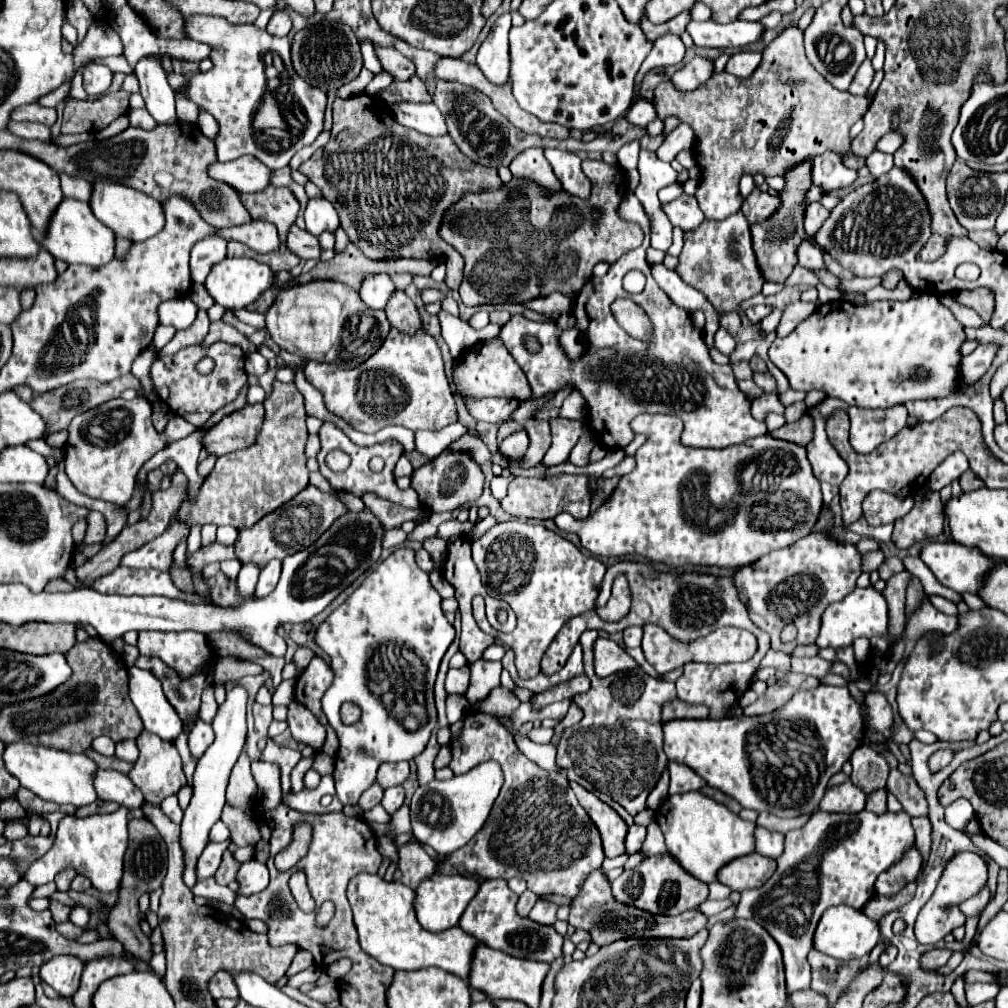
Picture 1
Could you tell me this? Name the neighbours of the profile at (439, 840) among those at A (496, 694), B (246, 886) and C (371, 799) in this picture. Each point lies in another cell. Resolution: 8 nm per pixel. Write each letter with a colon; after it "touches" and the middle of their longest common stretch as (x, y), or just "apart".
A: apart
B: apart
C: apart

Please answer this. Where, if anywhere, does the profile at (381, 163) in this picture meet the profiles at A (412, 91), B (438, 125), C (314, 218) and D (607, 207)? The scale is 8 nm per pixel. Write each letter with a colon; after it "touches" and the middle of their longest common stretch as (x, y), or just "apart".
A: touches (382, 100)
B: touches (411, 127)
C: touches (335, 208)
D: touches (449, 243)

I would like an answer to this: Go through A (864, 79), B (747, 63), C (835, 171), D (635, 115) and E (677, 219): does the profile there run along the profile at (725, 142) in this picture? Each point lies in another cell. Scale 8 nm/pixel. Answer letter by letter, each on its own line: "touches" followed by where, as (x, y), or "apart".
A: touches (853, 94)
B: touches (750, 74)
C: touches (822, 153)
D: touches (654, 109)
E: touches (700, 206)

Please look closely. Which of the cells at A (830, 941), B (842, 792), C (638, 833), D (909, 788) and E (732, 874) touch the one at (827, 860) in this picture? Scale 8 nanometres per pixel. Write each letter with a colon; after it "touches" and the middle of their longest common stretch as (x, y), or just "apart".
A: touches (824, 912)
B: touches (840, 812)
C: apart
D: touches (907, 813)
E: touches (765, 881)

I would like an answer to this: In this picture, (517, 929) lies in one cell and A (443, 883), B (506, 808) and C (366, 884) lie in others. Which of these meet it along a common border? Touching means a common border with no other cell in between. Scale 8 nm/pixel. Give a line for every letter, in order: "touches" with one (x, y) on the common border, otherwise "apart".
A: touches (468, 904)
B: touches (495, 878)
C: touches (468, 933)

